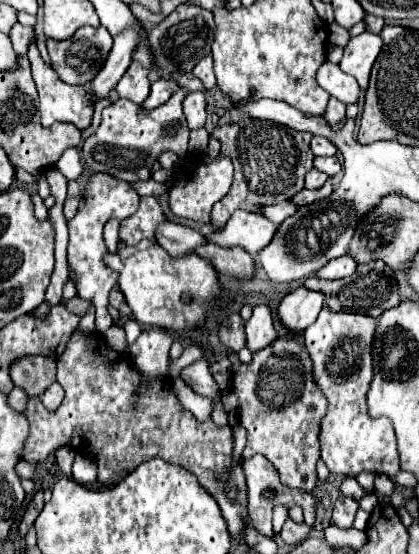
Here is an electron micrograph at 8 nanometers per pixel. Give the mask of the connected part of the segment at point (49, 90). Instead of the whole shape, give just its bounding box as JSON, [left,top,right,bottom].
[29,44,93,130]

